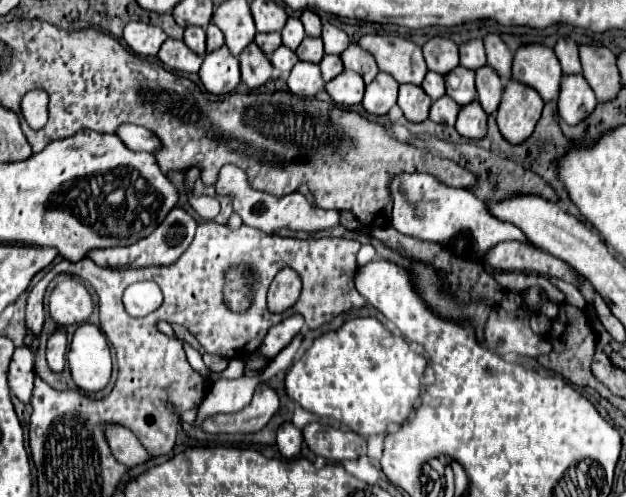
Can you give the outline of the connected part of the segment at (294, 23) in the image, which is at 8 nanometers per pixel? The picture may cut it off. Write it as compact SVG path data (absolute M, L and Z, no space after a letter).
M289 17L283 31L281 31L281 37L283 37L283 45L295 51L299 47L299 43L303 41L303 37L305 37L303 23L297 17Z

